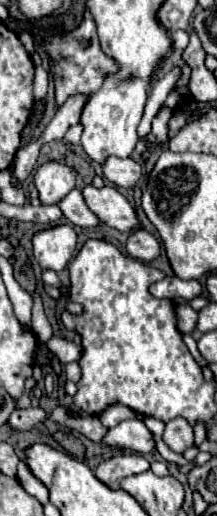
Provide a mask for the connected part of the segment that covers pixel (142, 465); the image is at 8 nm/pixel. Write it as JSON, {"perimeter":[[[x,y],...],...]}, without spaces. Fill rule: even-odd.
{"perimeter":[[[123,454],[123,456],[113,456],[109,460],[103,460],[97,466],[95,476],[103,484],[107,484],[111,490],[117,490],[123,478],[145,472],[145,470],[149,470],[149,462],[141,454]]]}

